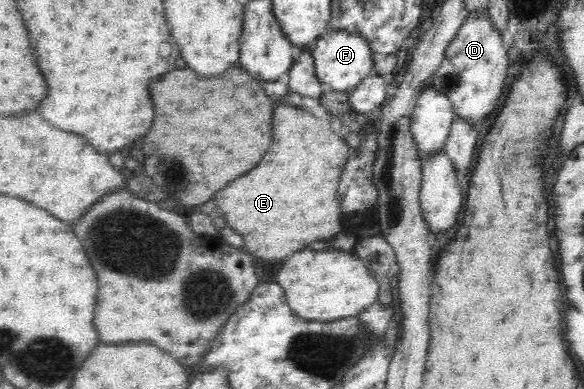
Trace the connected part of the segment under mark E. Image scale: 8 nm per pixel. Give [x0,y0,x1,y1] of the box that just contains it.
[213,105,348,263]

